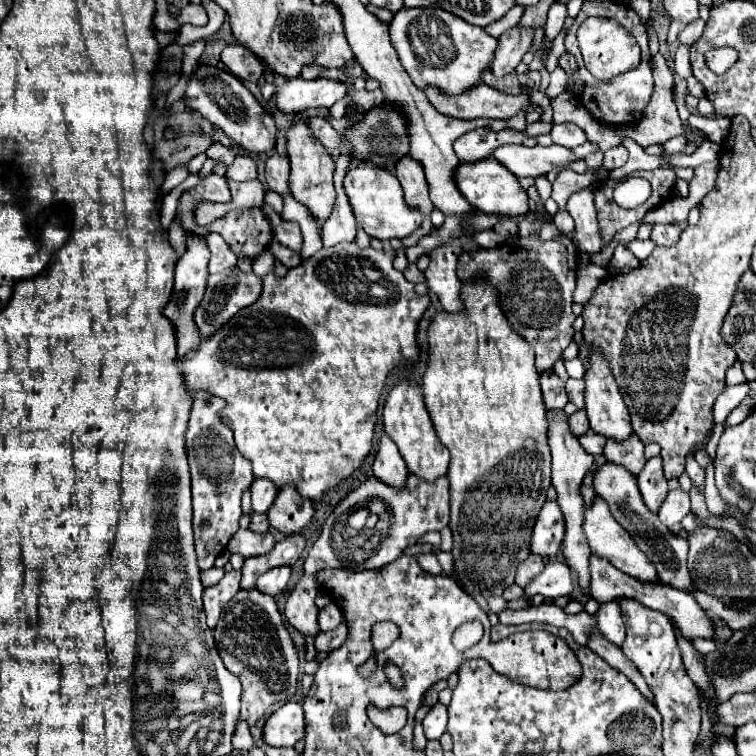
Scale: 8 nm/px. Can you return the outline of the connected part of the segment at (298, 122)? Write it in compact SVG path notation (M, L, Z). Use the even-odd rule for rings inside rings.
M298 116L292 120L290 130L286 134L286 156L292 166L290 184L292 184L294 198L298 202L302 202L310 210L310 214L316 218L318 226L322 226L324 220L328 220L328 216L334 208L334 200L336 200L336 192L334 192L334 184L332 184L334 160L332 160L330 152L316 140L312 130L308 128L308 122L310 122L310 118L298 118Z

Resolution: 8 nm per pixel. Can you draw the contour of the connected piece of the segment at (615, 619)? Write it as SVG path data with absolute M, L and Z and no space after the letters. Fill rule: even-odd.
M604 602L596 612L596 624L600 632L616 646L624 642L624 620L618 602Z

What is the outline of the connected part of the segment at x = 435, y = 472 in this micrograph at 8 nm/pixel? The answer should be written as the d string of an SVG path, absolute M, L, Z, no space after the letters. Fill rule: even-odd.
M400 380L388 394L384 404L384 428L392 436L392 440L398 444L402 458L406 460L406 466L412 474L424 478L424 480L436 480L448 472L450 452L444 448L436 436L434 424L430 420L430 414L426 410L422 390L412 380Z

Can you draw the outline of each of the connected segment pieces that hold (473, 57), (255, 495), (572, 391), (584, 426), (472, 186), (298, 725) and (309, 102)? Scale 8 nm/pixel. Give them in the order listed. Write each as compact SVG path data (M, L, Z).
M440 8L398 10L390 24L390 40L414 84L418 88L434 84L444 94L460 94L476 86L496 50L496 38L486 34L484 28L472 26Z
M254 480L252 486L250 486L254 512L266 512L272 506L276 492L278 492L278 488L270 480Z
M568 380L566 394L572 404L576 404L578 408L584 408L584 380Z
M576 410L572 416L568 416L568 426L570 426L570 432L574 436L582 436L584 432L588 432L588 418L586 418L586 412L584 410Z
M484 158L478 162L460 164L460 168L456 170L456 184L458 184L460 192L466 196L466 200L484 214L510 218L510 220L518 222L530 212L526 190L520 186L518 178L512 176L512 172L508 172L502 164L496 164L496 160Z
M296 702L278 708L264 724L262 738L268 746L294 746L304 738L304 712Z
M294 78L282 84L282 88L276 92L276 102L282 112L300 112L318 106L330 108L340 98L344 98L346 92L348 92L346 82L328 78L316 78L316 80Z

